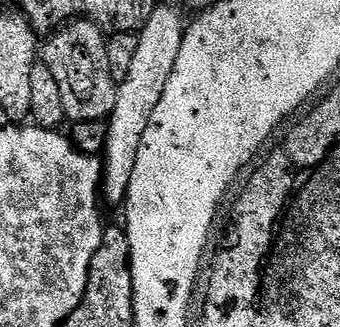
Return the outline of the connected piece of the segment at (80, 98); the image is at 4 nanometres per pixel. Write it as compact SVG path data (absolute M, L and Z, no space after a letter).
M76 19L67 22L46 38L41 61L53 71L57 87L61 87L61 103L65 103L67 121L103 121L111 116L117 103L119 86L109 75L108 34L93 21Z

